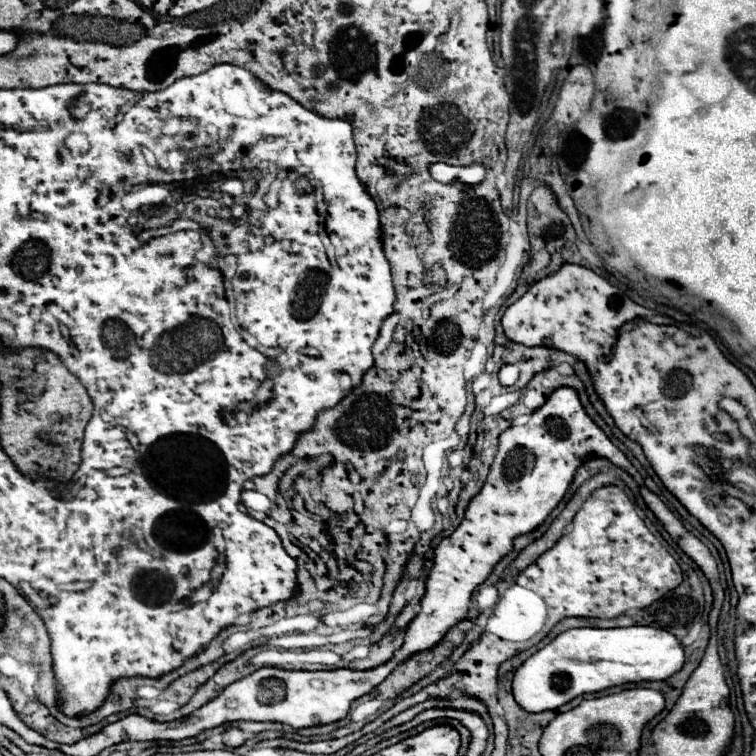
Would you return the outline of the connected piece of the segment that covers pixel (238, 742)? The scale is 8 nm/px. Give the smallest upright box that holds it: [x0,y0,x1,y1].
[222,728,246,748]

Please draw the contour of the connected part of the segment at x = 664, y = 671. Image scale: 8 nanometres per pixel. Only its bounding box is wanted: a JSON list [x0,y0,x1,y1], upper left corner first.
[512,626,684,712]

